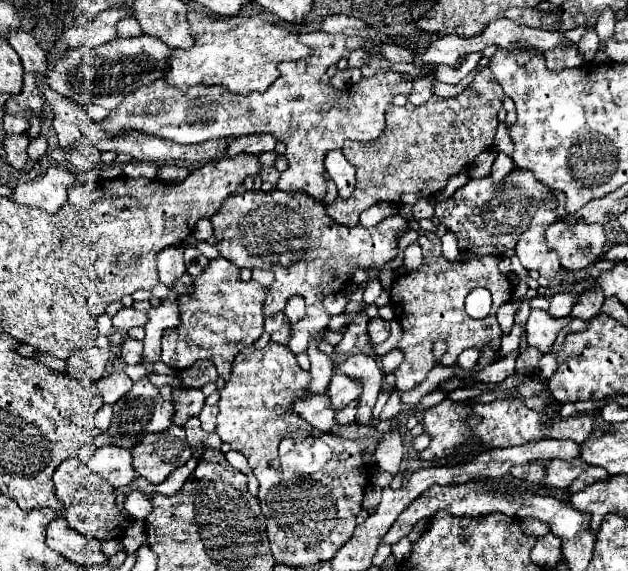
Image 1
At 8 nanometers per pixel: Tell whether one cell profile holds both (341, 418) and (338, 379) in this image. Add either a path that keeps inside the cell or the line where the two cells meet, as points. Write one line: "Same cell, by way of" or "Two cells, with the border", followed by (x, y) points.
Two cells, with the border (337, 411), (340, 411), (342, 408), (345, 408), (349, 403), (352, 403), (354, 400), (359, 400)

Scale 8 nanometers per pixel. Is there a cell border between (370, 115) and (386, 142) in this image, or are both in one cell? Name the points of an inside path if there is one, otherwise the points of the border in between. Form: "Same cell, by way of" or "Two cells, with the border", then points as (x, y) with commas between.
Two cells, with the border (342, 149), (344, 142), (349, 139), (364, 142), (376, 140), (384, 131), (385, 113), (392, 105)

